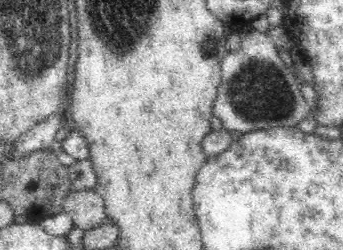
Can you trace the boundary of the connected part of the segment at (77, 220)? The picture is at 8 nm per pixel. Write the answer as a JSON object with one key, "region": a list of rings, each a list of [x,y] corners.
{"region":[[[71,189],[63,199],[62,207],[72,218],[73,224],[84,231],[99,226],[106,217],[104,199],[93,189]]]}

